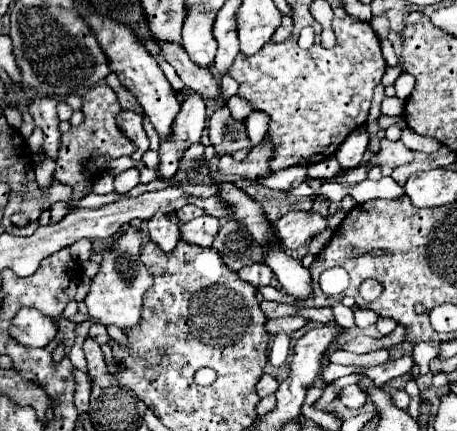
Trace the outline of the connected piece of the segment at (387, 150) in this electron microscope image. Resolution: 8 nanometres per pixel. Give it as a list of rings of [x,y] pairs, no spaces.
[[[381,139],[381,151],[371,159],[369,165],[381,165],[383,167],[383,175],[391,175],[393,167],[403,165],[403,163],[407,163],[411,159],[413,159],[411,151],[401,141]]]

